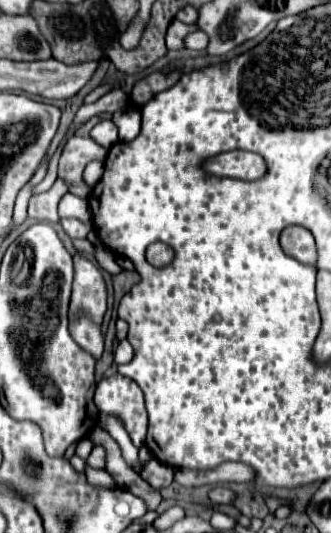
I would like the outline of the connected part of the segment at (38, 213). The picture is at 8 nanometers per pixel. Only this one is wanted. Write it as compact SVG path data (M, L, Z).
M55 181L55 185L47 193L37 193L29 199L29 217L37 221L49 221L57 223L57 203L67 193L67 187L61 181Z

